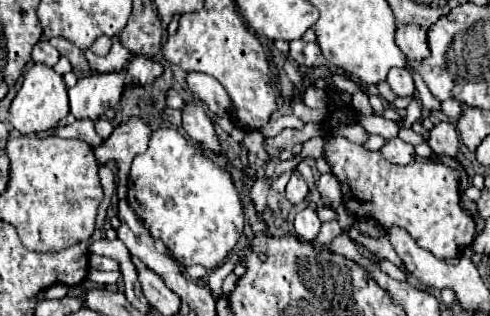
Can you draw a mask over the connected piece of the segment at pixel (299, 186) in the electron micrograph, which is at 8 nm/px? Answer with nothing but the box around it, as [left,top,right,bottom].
[286,170,308,204]

